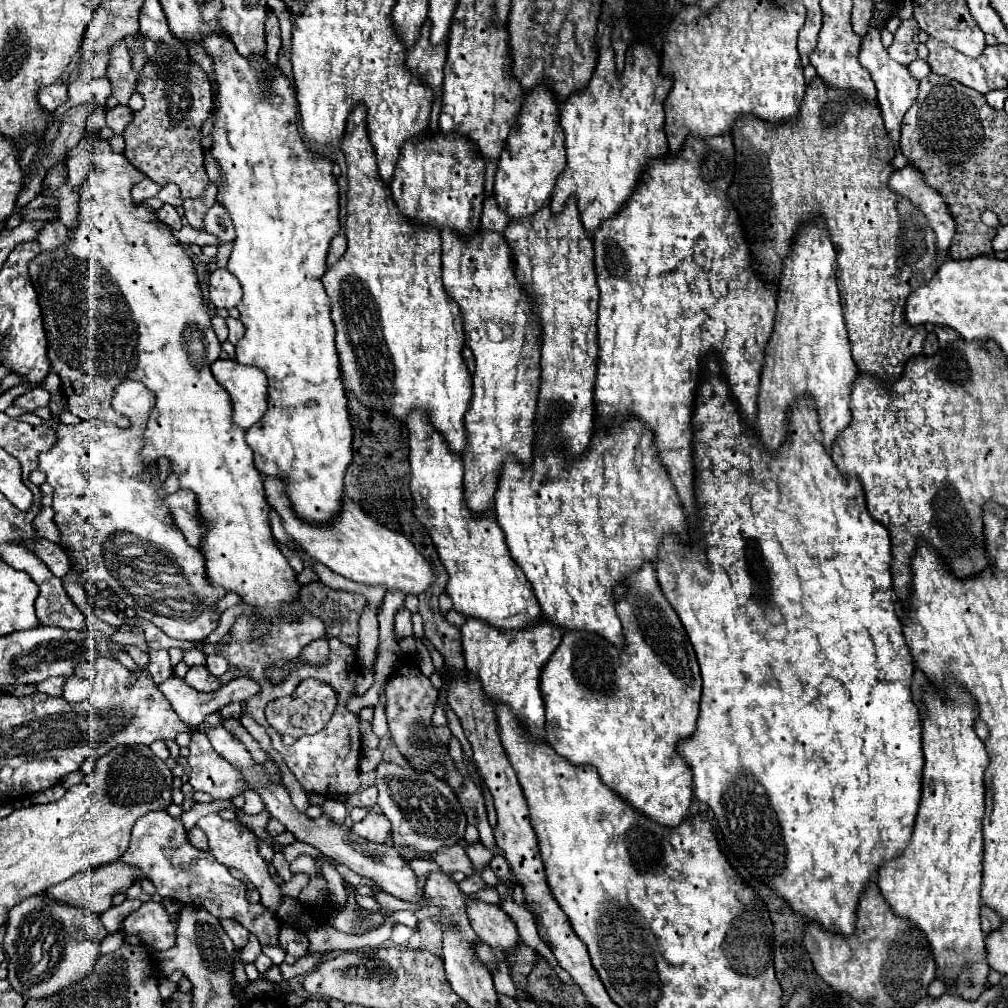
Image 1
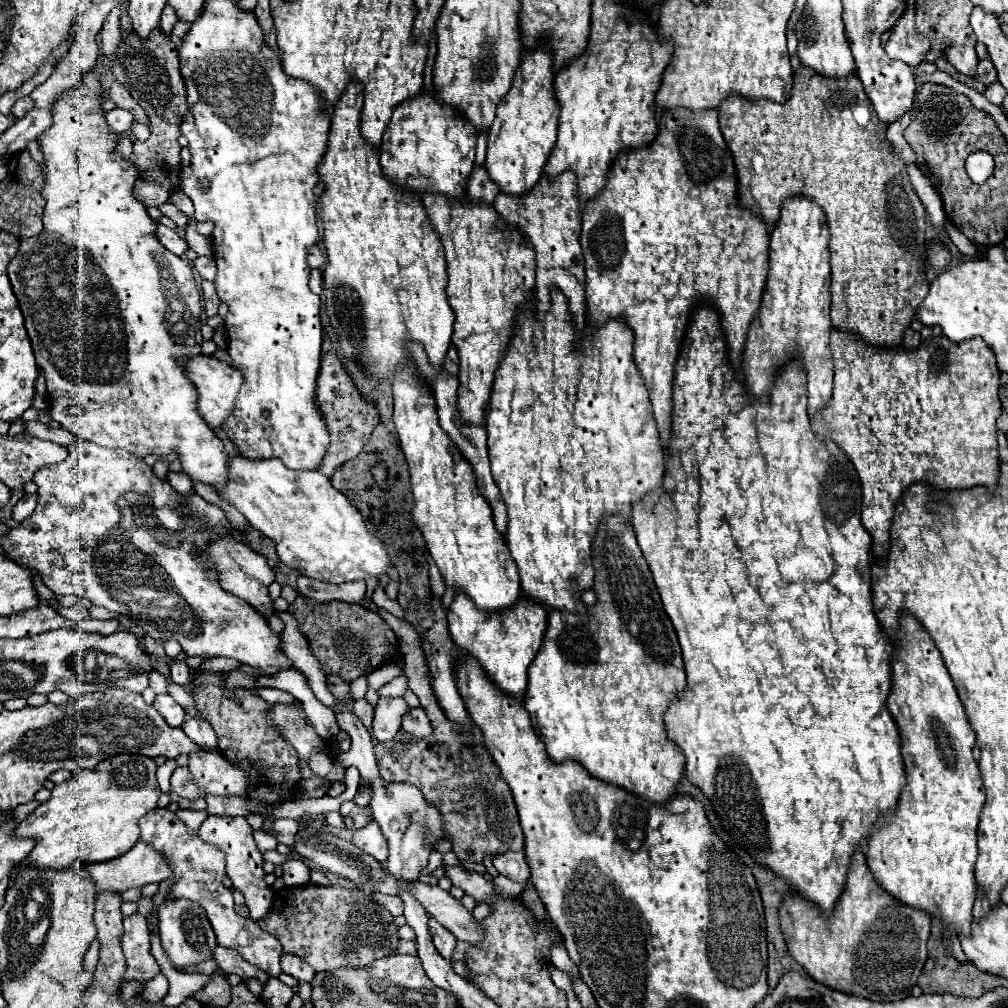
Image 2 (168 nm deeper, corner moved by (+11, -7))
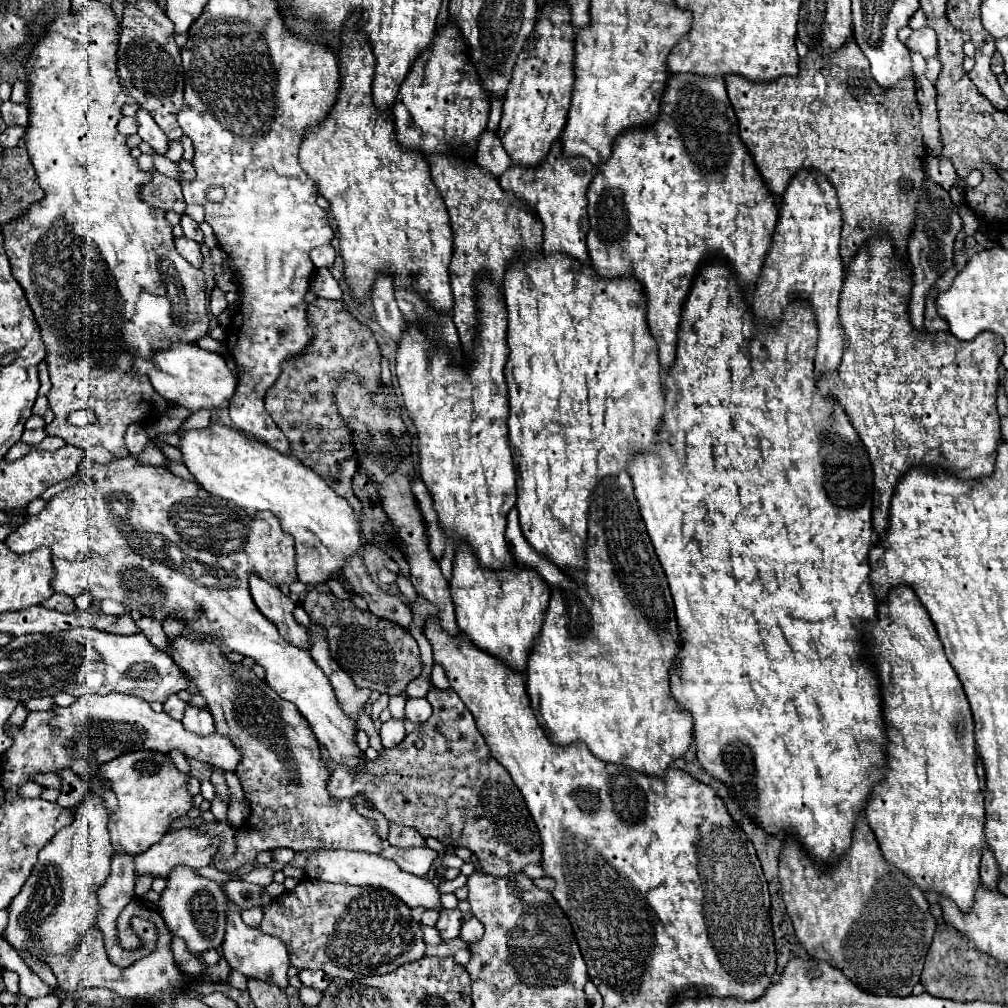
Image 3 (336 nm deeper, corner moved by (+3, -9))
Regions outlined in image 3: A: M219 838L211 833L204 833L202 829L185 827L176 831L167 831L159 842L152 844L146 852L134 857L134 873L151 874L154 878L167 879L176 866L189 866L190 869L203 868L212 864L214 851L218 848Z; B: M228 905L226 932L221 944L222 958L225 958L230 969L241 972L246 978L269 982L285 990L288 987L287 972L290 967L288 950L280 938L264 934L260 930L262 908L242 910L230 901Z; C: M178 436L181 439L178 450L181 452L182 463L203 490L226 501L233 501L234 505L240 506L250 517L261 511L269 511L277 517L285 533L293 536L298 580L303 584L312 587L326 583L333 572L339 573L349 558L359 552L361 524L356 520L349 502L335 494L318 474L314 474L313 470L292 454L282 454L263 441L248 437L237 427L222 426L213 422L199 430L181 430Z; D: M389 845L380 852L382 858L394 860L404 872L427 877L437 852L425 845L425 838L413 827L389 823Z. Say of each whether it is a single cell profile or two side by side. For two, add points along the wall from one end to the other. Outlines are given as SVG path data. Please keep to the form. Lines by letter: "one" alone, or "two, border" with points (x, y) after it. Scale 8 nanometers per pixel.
A: one
B: two, border (242, 910), (239, 913), (240, 917), (247, 924), (259, 927)
C: one
D: two, border (390, 845), (399, 847), (424, 845)

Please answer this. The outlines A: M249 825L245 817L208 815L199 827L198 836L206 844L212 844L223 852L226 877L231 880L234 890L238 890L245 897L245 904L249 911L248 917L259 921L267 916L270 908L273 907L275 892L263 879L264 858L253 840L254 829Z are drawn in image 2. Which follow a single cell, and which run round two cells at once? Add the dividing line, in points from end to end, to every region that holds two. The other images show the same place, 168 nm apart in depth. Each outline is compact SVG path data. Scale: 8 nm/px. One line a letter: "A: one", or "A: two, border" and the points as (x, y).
A: one

